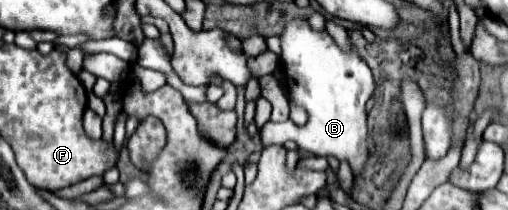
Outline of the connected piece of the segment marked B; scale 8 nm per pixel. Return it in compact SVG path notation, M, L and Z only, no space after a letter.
M292 19L290 23L284 25L280 37L280 47L282 47L282 65L286 69L288 77L288 97L294 105L300 105L306 109L308 123L304 127L298 125L282 125L282 123L266 123L262 127L262 145L270 143L286 143L286 141L296 141L298 149L304 149L312 155L328 157L334 155L336 159L346 159L358 175L366 163L368 157L368 145L366 145L366 101L372 97L374 91L374 79L370 73L370 67L366 61L356 53L356 51L344 51L338 47L338 43L326 33L326 31L314 31L306 19Z

